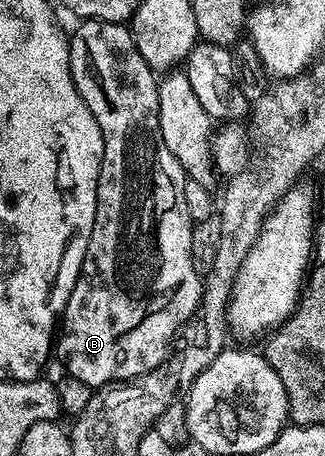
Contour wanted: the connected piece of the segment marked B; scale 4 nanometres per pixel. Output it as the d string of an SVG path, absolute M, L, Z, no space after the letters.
M83 19L77 24L79 27L75 29L74 35L69 36L70 40L70 72L72 73L72 81L76 85L76 89L80 93L80 97L84 97L84 105L88 105L88 109L92 109L92 117L96 117L96 125L100 125L100 133L104 137L104 157L100 165L100 177L98 178L98 188L96 189L96 217L92 225L92 233L88 237L88 249L84 253L84 261L82 262L82 271L78 274L76 285L72 289L72 293L66 302L66 308L62 310L60 316L60 330L56 335L56 359L63 363L61 366L64 368L65 374L76 377L79 381L84 381L84 385L101 389L107 385L118 385L123 381L136 379L138 376L148 373L166 360L167 354L173 344L174 336L177 335L178 330L187 322L187 320L194 317L199 300L202 299L202 289L204 286L203 276L196 273L196 269L192 265L192 220L189 217L187 202L184 201L184 185L188 178L185 171L182 170L180 161L176 161L176 157L172 157L172 153L168 149L168 145L164 145L164 137L160 133L160 117L158 116L158 84L159 80L156 78L156 72L146 64L144 57L140 57L140 49L134 47L134 35L130 32L129 26L121 23L106 23L102 19Z

